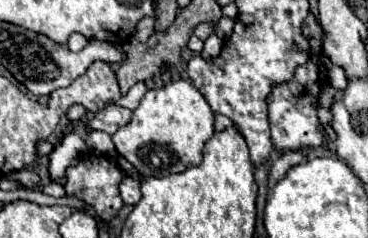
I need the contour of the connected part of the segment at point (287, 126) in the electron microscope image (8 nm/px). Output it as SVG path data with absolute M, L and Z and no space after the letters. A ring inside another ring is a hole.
M311 57L305 65L297 67L295 77L267 97L269 105L269 123L271 123L271 137L277 149L301 149L301 147L319 147L325 143L323 133L319 131L321 123L317 119L317 95L321 85L327 81L325 73L319 67L317 57Z

